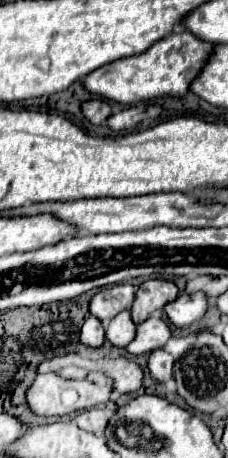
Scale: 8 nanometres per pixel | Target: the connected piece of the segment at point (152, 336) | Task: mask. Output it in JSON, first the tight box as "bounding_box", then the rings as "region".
{"bounding_box":[126,317,172,355],"region":[[[150,317],[138,325],[136,339],[126,349],[134,355],[150,353],[154,349],[164,347],[170,337],[172,337],[172,331],[170,331],[168,323],[162,317]]]}

